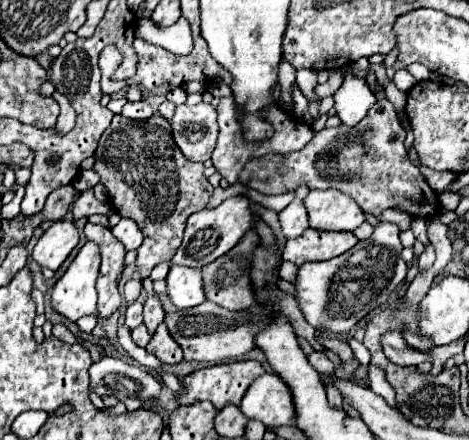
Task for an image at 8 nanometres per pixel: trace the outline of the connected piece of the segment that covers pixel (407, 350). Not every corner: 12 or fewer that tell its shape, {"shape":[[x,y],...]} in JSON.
{"shape":[[398,330],[384,332],[384,356],[398,366],[418,366],[428,354],[410,348]]}

